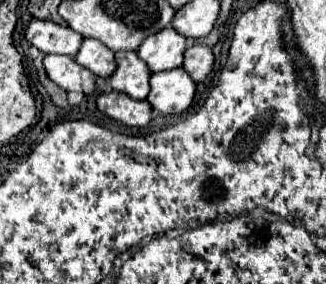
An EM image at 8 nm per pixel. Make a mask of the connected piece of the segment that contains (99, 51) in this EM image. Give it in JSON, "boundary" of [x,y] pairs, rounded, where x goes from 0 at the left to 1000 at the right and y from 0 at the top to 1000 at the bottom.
{"boundary":[[[252,137],[245,180],[227,194],[227,215],[313,278],[337,271],[350,250],[350,187],[288,137]]]}

